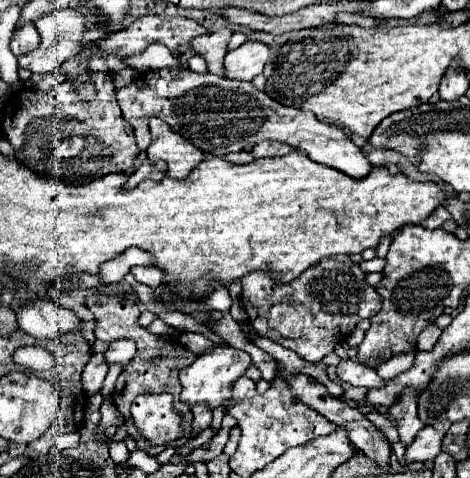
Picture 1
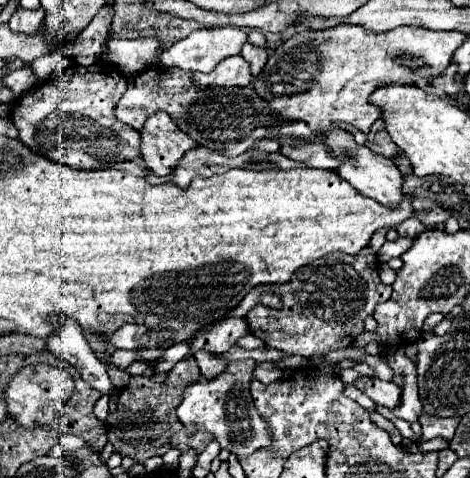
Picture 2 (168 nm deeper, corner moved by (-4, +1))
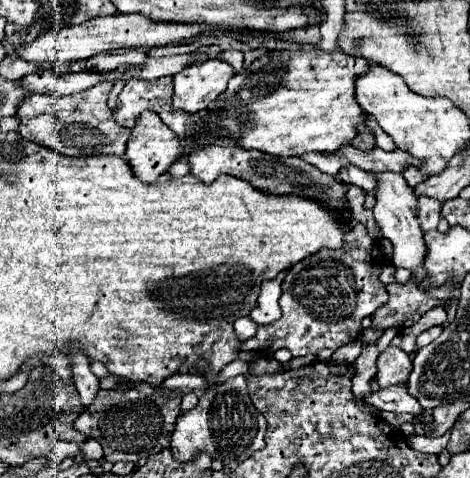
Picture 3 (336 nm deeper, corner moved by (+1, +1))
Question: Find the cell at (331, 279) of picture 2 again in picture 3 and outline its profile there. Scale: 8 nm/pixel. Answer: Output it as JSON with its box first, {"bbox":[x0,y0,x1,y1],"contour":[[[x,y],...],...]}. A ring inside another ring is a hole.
{"bbox":[242,223,388,357],"contour":[[[358,223],[346,233],[346,237],[346,247],[336,251],[324,247],[286,271],[280,297],[282,317],[274,323],[258,325],[256,335],[242,343],[244,351],[272,353],[284,347],[292,357],[302,357],[308,353],[316,355],[324,347],[336,351],[360,335],[362,319],[370,317],[380,305],[384,305],[388,293],[378,279],[382,271],[382,253],[366,227]]]}

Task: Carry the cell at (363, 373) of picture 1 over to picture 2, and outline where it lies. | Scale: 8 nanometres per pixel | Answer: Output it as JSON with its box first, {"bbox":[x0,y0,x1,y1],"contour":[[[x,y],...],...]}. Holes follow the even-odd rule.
{"bbox":[355,377,401,409],"contour":[[[359,377],[355,387],[363,391],[367,397],[371,397],[377,405],[395,409],[401,403],[401,387],[397,387],[393,381],[381,381],[381,379],[369,379]]]}

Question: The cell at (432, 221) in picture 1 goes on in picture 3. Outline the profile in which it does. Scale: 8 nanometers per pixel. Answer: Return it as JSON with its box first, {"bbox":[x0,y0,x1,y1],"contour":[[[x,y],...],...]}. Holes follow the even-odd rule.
{"bbox":[418,197,442,231],"contour":[[[418,197],[418,221],[422,231],[430,231],[438,227],[442,203],[432,197]]]}

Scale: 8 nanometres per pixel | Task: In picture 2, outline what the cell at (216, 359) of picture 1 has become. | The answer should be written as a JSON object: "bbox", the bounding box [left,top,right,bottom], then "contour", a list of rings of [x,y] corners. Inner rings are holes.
{"bbox":[177,359,271,457],"contour":[[[253,359],[245,361],[231,361],[227,371],[221,373],[217,379],[207,381],[201,377],[201,381],[189,385],[185,389],[183,403],[177,407],[177,417],[179,421],[187,427],[187,433],[191,435],[195,429],[211,433],[215,441],[219,441],[221,449],[227,449],[229,453],[241,457],[249,457],[261,447],[271,445],[271,429],[269,423],[257,413],[249,385],[253,379],[253,369],[255,369]]]}

